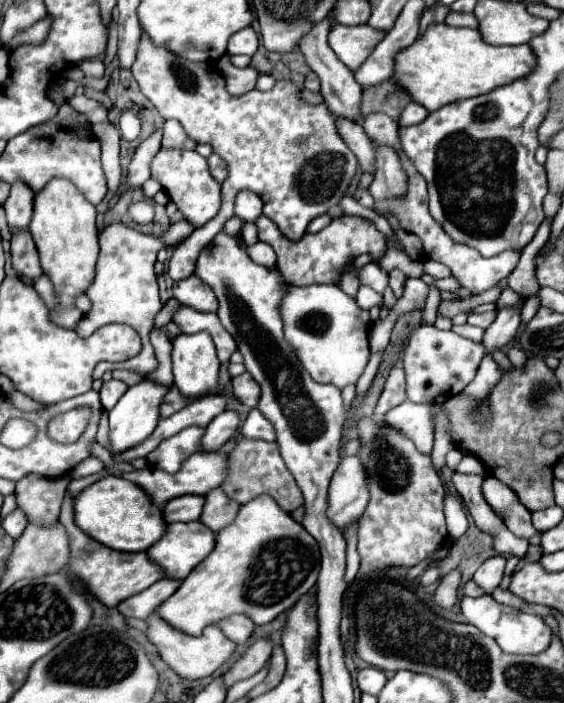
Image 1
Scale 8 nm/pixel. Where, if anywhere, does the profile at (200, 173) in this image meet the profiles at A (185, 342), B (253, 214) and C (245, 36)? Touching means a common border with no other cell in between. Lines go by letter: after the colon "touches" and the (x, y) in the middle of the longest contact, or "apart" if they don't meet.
A: apart
B: apart
C: apart

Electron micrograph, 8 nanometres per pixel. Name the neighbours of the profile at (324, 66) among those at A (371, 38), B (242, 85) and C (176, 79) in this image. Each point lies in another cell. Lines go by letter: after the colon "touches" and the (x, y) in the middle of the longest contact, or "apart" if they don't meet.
A: touches (335, 53)
B: apart
C: touches (329, 107)

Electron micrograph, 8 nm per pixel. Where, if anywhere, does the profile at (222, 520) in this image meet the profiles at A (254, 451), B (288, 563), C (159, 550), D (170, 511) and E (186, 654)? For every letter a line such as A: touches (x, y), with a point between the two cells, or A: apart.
A: touches (229, 496)
B: touches (231, 522)
C: touches (207, 526)
D: touches (203, 507)
E: apart

